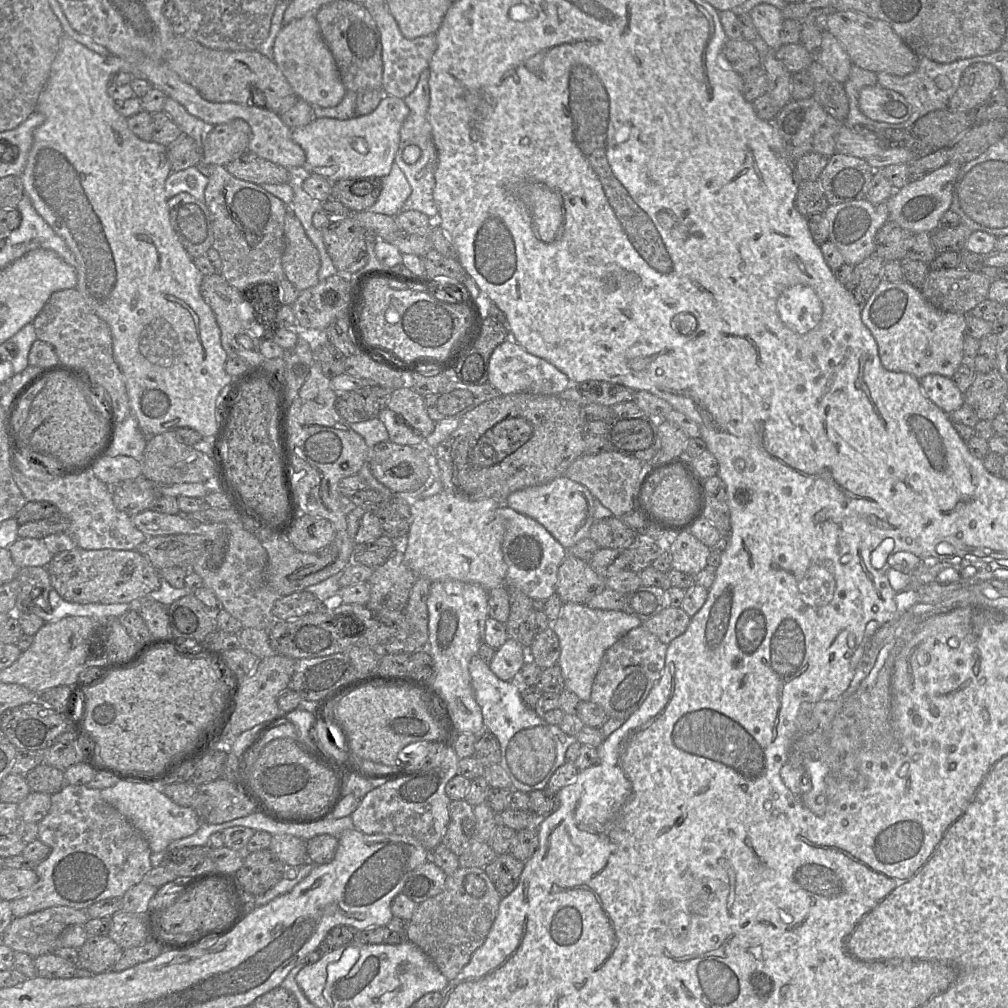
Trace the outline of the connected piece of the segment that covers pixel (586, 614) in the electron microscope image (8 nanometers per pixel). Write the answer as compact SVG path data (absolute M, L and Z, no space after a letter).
M564 603L559 617L551 624L560 643L560 667L565 688L581 701L590 701L594 679L605 652L630 630L643 622L624 611L592 609L586 604Z

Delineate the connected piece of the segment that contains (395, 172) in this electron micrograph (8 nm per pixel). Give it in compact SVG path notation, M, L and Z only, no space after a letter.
M396 163L392 164L388 175L379 178L382 181L381 192L376 202L367 211L395 217L409 197L411 187Z

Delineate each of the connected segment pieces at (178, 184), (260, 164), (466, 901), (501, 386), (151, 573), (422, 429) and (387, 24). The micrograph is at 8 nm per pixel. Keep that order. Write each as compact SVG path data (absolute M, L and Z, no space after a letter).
M197 166L171 172L165 181L165 193L169 198L186 192L199 201L204 201L204 190L209 178L203 175Z
M250 151L244 152L225 167L234 177L257 185L284 184L291 180L291 173L286 168Z
M460 866L447 875L441 893L417 905L408 921L406 939L420 948L447 980L451 981L485 941L501 899L484 868Z
M504 340L496 346L488 361L488 383L501 395L513 393L532 393L559 395L570 387L570 380L563 372L545 359L527 352L517 342Z
M79 547L54 554L47 565L52 587L68 602L135 605L160 588L160 571L137 550L85 550Z
M409 386L393 390L386 408L403 417L409 429L423 439L434 430L435 422L427 414L424 397Z
M386 6L371 15L379 31L382 46L383 72L381 90L384 95L403 99L415 89L422 71L428 69L429 62L437 48L436 35L434 33L414 39L405 38Z

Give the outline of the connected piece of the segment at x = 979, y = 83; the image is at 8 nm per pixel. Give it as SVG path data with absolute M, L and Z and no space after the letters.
M971 64L963 72L948 107L957 111L973 111L988 100L1000 86L1000 73L993 65Z

